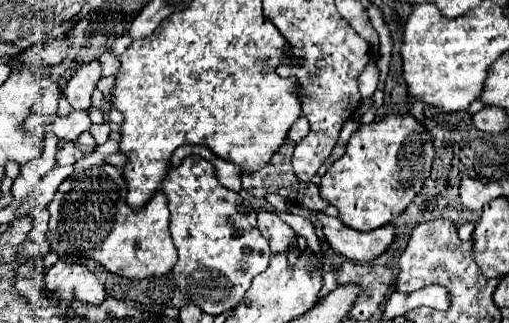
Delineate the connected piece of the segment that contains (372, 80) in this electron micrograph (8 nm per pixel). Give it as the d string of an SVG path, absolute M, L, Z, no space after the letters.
M371 61L358 78L358 87L362 98L370 98L377 89L379 70Z

